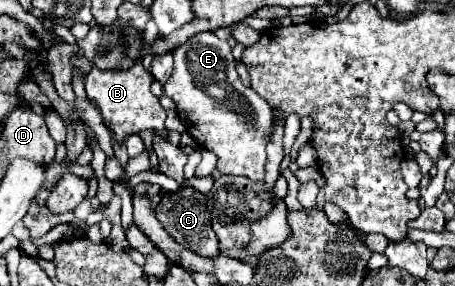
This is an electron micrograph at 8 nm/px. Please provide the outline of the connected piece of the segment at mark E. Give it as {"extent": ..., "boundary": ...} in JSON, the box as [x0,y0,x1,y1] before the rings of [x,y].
{"extent":[165,31,273,179],"boundary":[[[203,31],[201,35],[193,35],[189,43],[175,47],[173,59],[175,59],[175,69],[169,81],[165,83],[165,93],[177,103],[177,113],[185,129],[201,147],[217,155],[217,171],[221,175],[245,175],[249,179],[263,179],[267,163],[265,145],[273,127],[273,109],[255,91],[243,85],[243,81],[237,75],[229,43],[221,41],[213,31]]]}

